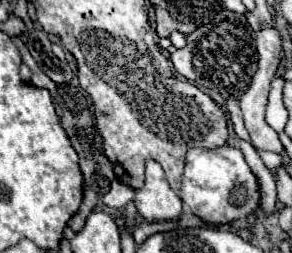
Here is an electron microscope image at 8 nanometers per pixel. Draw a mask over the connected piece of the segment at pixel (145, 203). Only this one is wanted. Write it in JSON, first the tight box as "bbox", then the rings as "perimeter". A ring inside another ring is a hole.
{"bbox":[134,161,182,221],"perimeter":[[[156,161],[146,163],[146,181],[142,189],[136,189],[134,203],[138,213],[148,221],[170,221],[182,213],[182,201],[170,189],[164,169]]]}

